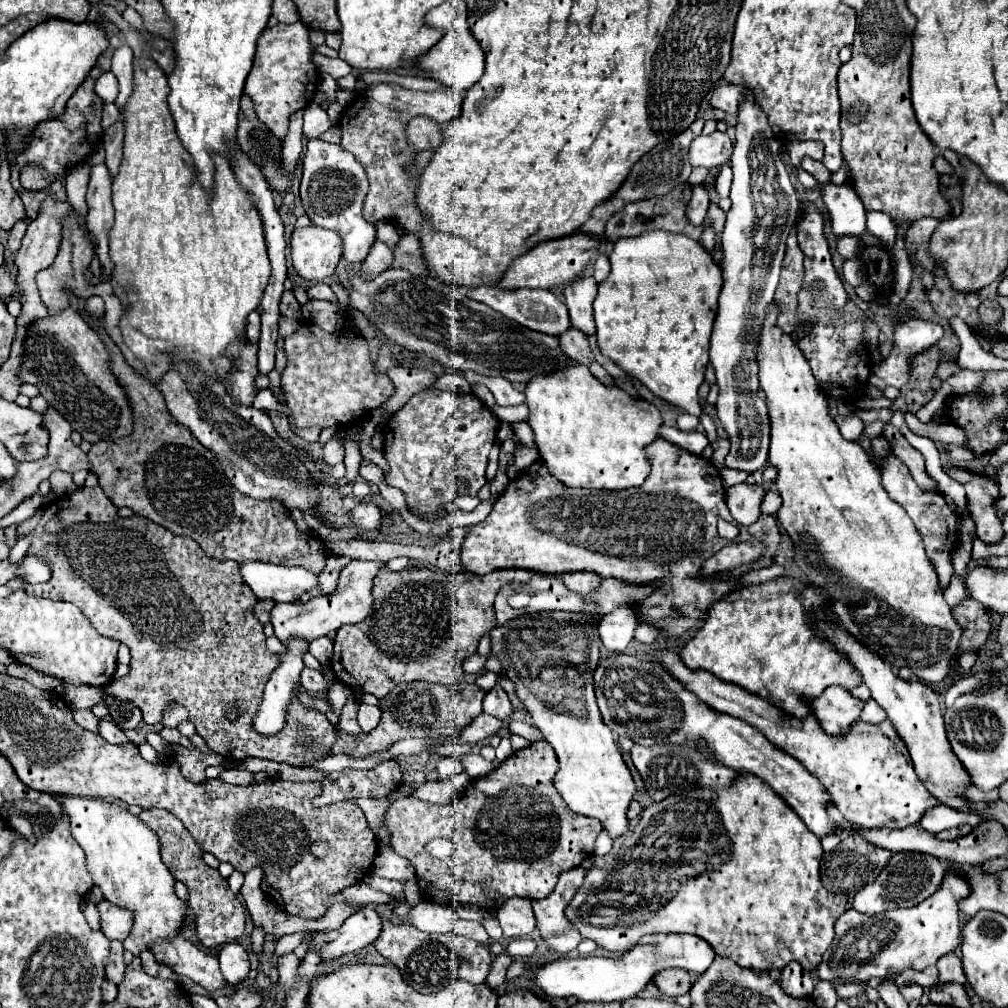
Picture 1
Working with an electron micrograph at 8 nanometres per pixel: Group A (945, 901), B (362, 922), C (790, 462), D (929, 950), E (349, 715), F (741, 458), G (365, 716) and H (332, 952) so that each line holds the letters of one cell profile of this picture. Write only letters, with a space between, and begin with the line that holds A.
A D
B H
C
E
F
G

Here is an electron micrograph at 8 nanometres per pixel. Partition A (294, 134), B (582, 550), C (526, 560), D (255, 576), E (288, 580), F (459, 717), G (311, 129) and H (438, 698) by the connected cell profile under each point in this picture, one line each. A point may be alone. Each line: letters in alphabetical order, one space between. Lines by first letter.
A
B C
D E
F H
G

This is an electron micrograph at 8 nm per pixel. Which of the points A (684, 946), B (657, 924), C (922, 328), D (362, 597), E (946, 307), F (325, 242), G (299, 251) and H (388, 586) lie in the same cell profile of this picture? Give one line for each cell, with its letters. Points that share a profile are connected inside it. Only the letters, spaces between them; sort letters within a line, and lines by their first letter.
A
B
C
D
E
F G
H

